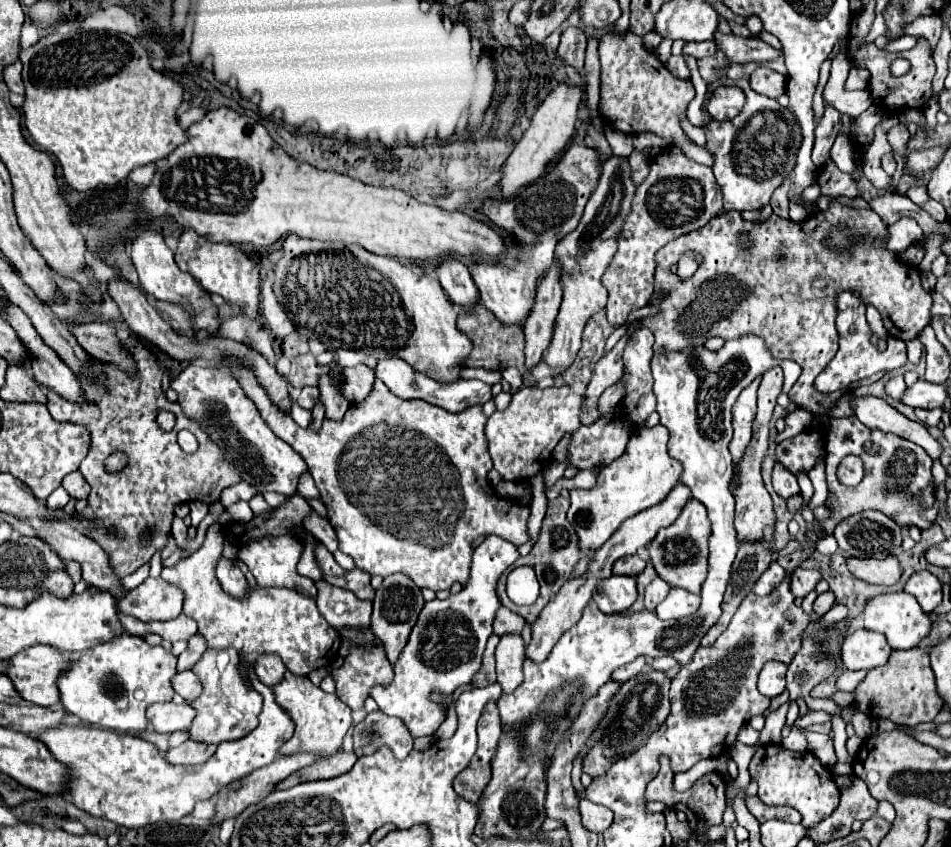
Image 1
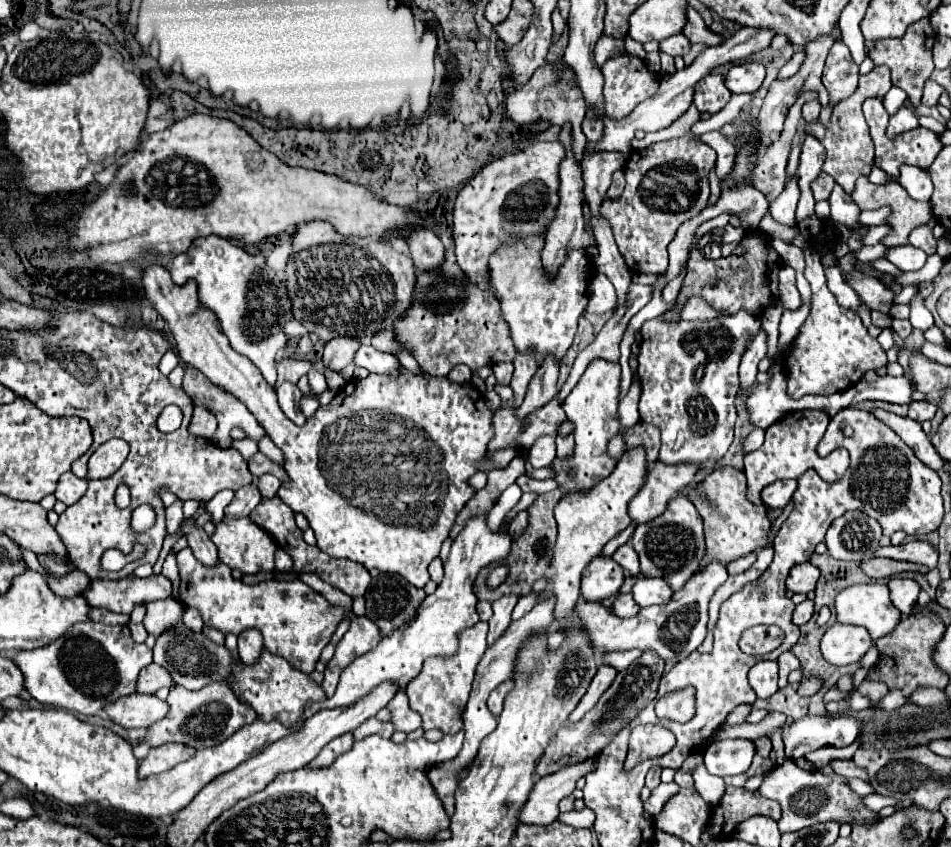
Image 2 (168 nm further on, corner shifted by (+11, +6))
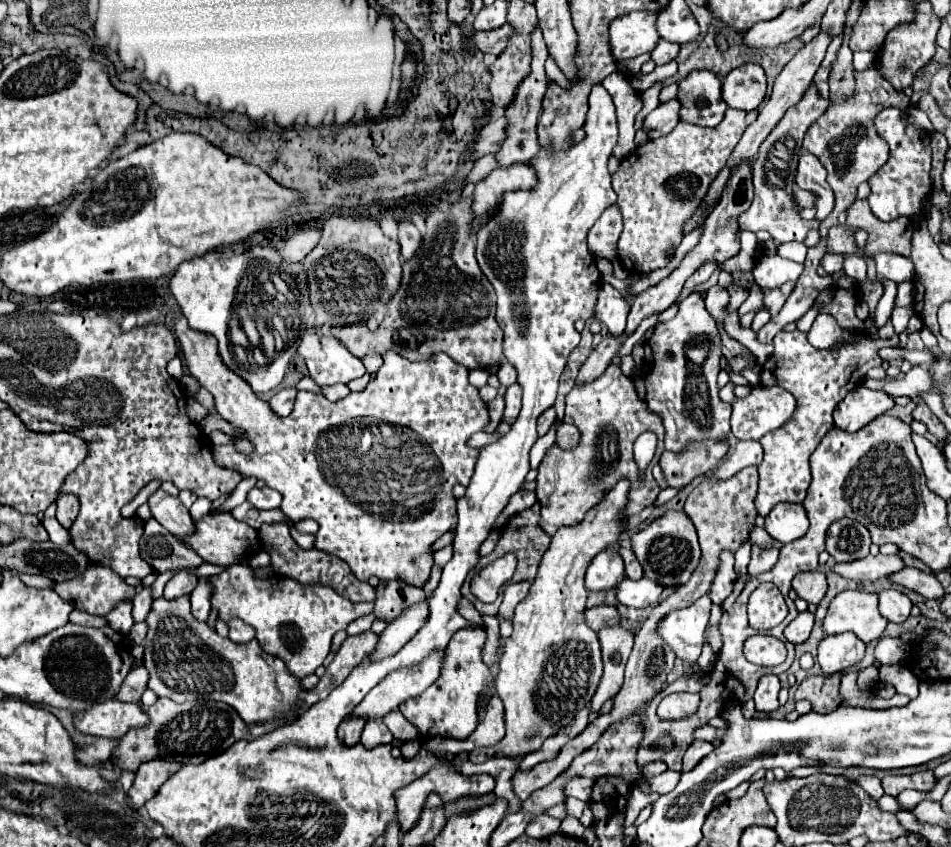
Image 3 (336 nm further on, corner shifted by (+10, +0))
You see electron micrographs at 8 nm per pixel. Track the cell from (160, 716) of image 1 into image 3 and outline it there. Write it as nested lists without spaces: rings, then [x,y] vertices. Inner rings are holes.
[[[109,699],[89,711],[83,711],[81,715],[75,715],[75,725],[79,731],[109,739],[119,739],[129,729],[145,727],[147,723],[149,715],[139,703],[121,703],[117,699]]]

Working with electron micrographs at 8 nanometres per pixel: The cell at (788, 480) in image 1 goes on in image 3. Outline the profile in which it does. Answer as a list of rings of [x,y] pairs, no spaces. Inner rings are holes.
[[[777,503],[765,517],[765,529],[779,543],[789,543],[807,533],[807,515],[801,503]]]

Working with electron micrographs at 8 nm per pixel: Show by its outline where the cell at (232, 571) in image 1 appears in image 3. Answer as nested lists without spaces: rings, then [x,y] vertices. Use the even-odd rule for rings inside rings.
[[[157,489],[149,497],[149,505],[151,505],[153,517],[165,529],[169,529],[173,535],[177,535],[179,539],[187,539],[195,531],[195,525],[193,525],[189,511],[181,505],[181,501],[177,497],[171,497],[171,495],[163,493],[161,489]]]

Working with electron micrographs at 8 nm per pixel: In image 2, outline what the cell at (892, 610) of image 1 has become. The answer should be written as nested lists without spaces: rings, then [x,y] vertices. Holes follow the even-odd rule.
[[[864,583],[846,587],[836,595],[836,621],[862,625],[876,641],[894,631],[900,611],[890,605],[890,593],[884,583]]]

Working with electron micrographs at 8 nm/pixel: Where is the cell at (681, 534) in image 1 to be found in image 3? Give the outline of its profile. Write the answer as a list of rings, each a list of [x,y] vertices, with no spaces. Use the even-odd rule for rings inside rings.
[[[673,509],[665,511],[659,519],[653,519],[645,529],[633,533],[631,547],[645,571],[645,577],[657,581],[663,587],[679,587],[687,583],[691,573],[697,569],[701,557],[693,521],[687,517],[687,513]]]

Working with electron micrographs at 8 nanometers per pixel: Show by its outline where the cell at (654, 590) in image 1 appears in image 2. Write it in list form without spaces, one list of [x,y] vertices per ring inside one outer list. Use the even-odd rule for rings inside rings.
[[[628,593],[628,595],[618,595],[618,597],[614,599],[610,611],[614,611],[614,615],[618,615],[618,617],[622,617],[622,619],[628,619],[628,617],[634,617],[634,615],[640,611],[640,607],[638,607],[636,601],[632,599],[632,593]]]

